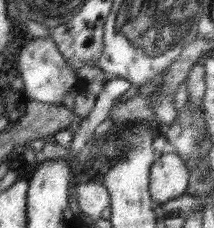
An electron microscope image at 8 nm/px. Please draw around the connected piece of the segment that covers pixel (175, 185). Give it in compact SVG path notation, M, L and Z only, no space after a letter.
M164 153L150 167L151 207L165 203L185 193L189 183L189 170L178 153Z

